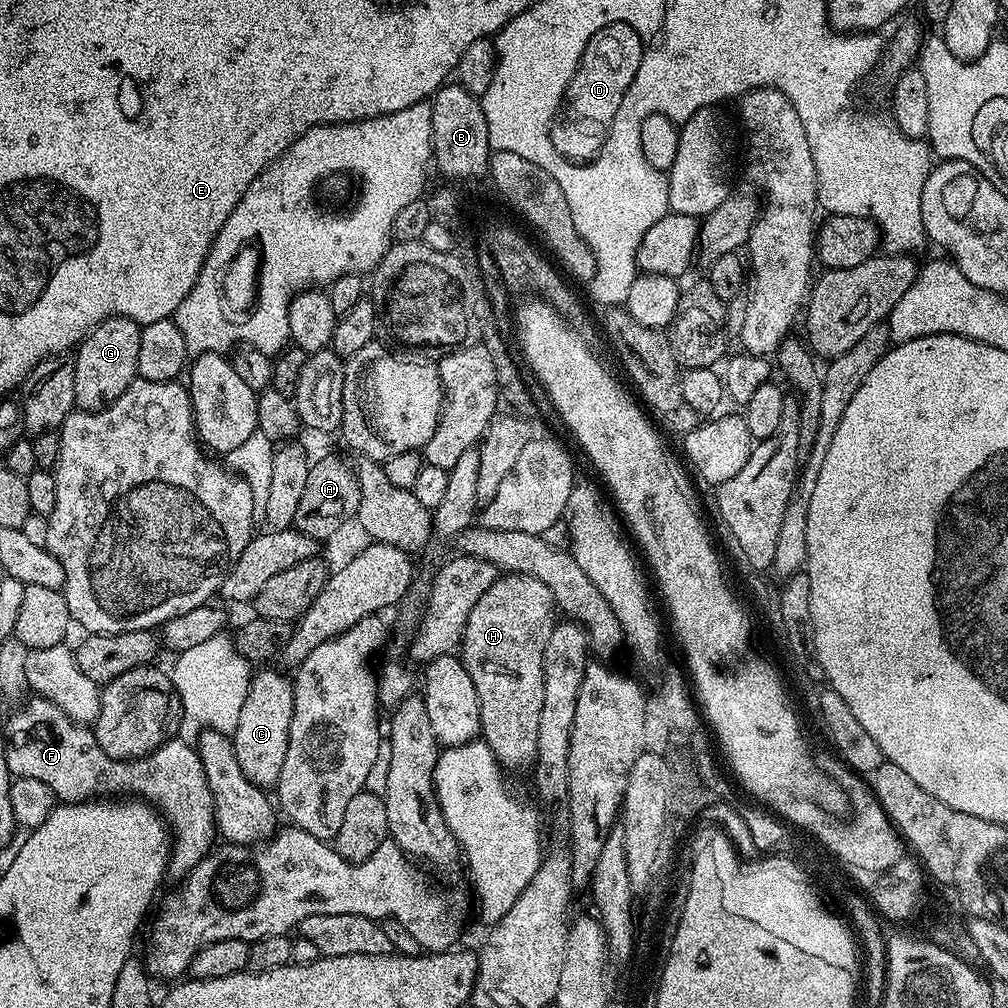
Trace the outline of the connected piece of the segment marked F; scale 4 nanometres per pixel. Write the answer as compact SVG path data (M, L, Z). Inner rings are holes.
M29 695L19 707L21 708L4 724L4 736L8 739L8 745L6 745L8 770L13 777L38 778L38 782L46 782L46 786L50 786L57 801L70 804L79 804L82 800L93 798L116 798L121 794L143 798L156 809L159 815L164 817L169 829L174 833L174 847L170 852L167 871L171 875L173 872L177 878L187 876L188 871L203 856L212 851L214 841L218 836L214 798L206 782L206 770L202 766L200 753L189 741L168 738L145 756L139 756L133 760L115 760L106 754L106 750L102 750L102 746L98 746L95 731L89 725L78 724L71 720L46 697Z

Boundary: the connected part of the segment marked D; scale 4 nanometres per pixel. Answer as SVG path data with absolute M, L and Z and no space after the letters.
M607 24L602 31L588 39L583 52L579 53L576 72L568 84L564 103L556 119L552 121L552 141L558 154L562 154L565 160L570 160L579 166L591 164L600 155L600 151L608 143L612 123L618 114L618 106L622 106L622 98L628 87L632 85L632 79L636 76L643 57L644 44L640 41L637 32L628 24Z

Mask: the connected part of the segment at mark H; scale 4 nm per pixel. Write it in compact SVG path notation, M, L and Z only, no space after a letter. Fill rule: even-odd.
M523 574L501 575L492 583L490 590L486 590L486 594L478 598L474 610L470 610L464 639L458 652L470 674L470 682L474 682L474 690L478 690L480 736L488 743L497 762L505 769L531 769L535 765L538 750L538 714L542 714L544 689L542 650L546 650L546 642L550 642L550 634L557 623L558 609L554 594L550 594L550 589L538 582L538 578Z

